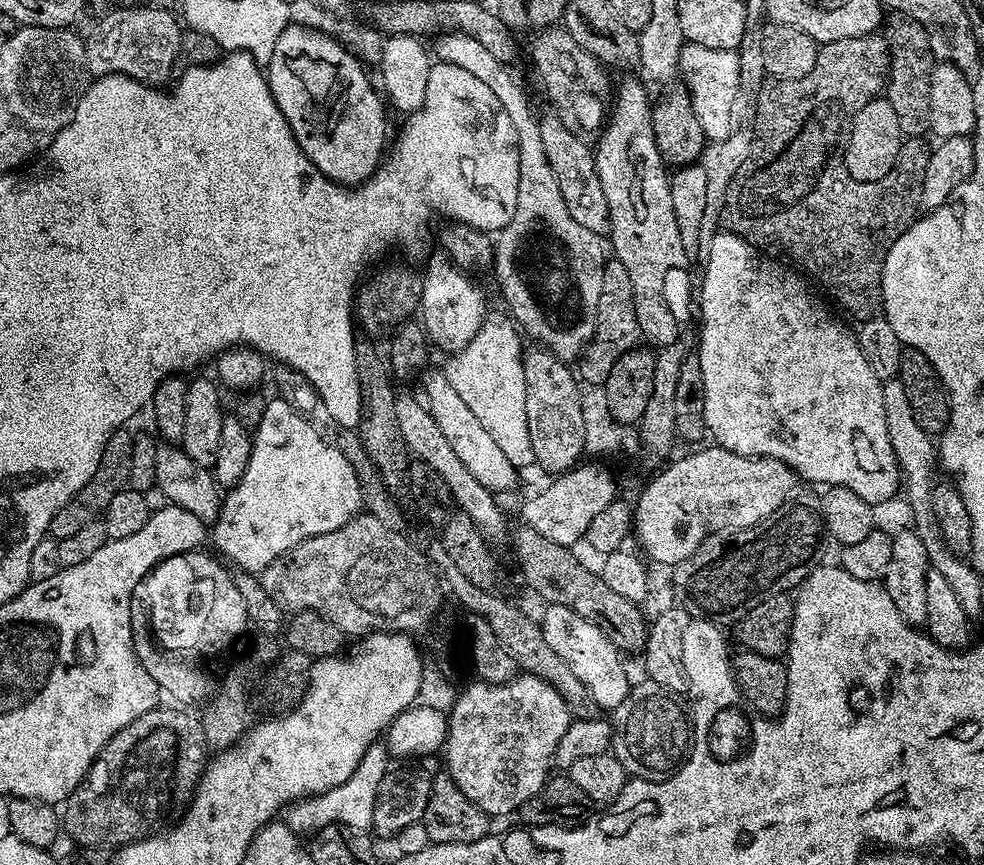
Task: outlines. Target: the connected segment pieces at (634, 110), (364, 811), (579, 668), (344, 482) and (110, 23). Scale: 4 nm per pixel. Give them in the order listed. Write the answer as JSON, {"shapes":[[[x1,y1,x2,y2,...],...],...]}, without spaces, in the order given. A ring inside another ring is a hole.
{"shapes":[[[624,80,617,86,616,101,611,101,610,115,595,141,597,144,594,144,594,155,598,178,606,194,606,206,610,206,610,241,612,240,612,248,616,251,613,253,615,259,626,266,626,274,630,274,630,290,634,290,634,314,638,314,640,335,649,345,663,346,674,343,682,331,682,325,676,321,676,316,664,297,664,279,675,268,687,269,690,257,682,246,682,234,678,234,678,218,674,218,674,202,670,198,670,172,654,138,652,107,647,92,649,89,637,80]],[[383,743,370,745,362,762,358,762,358,770,354,770,354,774,350,774,346,782,325,792,319,792,317,796,305,796,303,800,297,800,287,809,286,823,289,830,304,838,331,824,345,824,361,830,371,829,378,786,382,782,384,773,390,768,388,760,390,761,390,753]],[[549,604,543,610,544,618,539,623,546,642,550,650,554,650,554,654,558,654,558,658,562,658,562,662,570,666,574,678,578,678,578,682,584,687,587,699,591,703,593,700,598,707,605,710,617,708,630,690,628,672,620,661,620,649,612,645,610,638,606,638,606,634,602,634,602,630,594,626,594,622,586,622,582,614,574,614,574,610,557,604]],[[273,398,265,403,262,422,258,422,251,437,250,462,240,482,223,497,220,515,211,528,212,540,225,561,233,560,241,572,260,574,270,562,304,540,346,526,346,522,361,511,364,499,358,478,354,478,354,466,350,466,339,450,323,440,285,400]],[[116,8,106,13,84,40,89,73,96,78,129,76,143,84,167,85,180,56,182,24,176,20,164,8]]]}

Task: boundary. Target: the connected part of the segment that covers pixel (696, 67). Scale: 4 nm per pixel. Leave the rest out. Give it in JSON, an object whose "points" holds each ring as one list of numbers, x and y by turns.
{"points":[[685,43,680,47,678,69,682,87,688,93,698,126,709,141,722,141,733,130,733,103,739,86,739,54,736,50,714,50,710,46]]}

